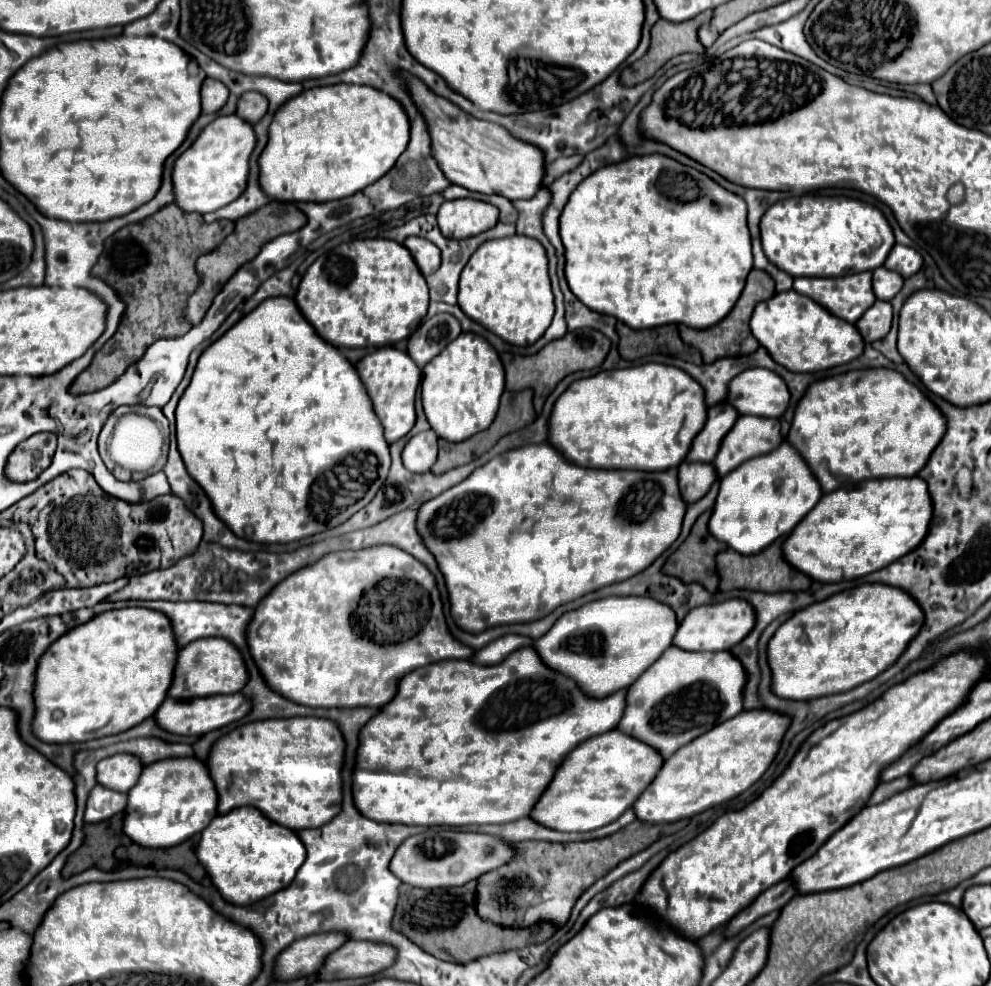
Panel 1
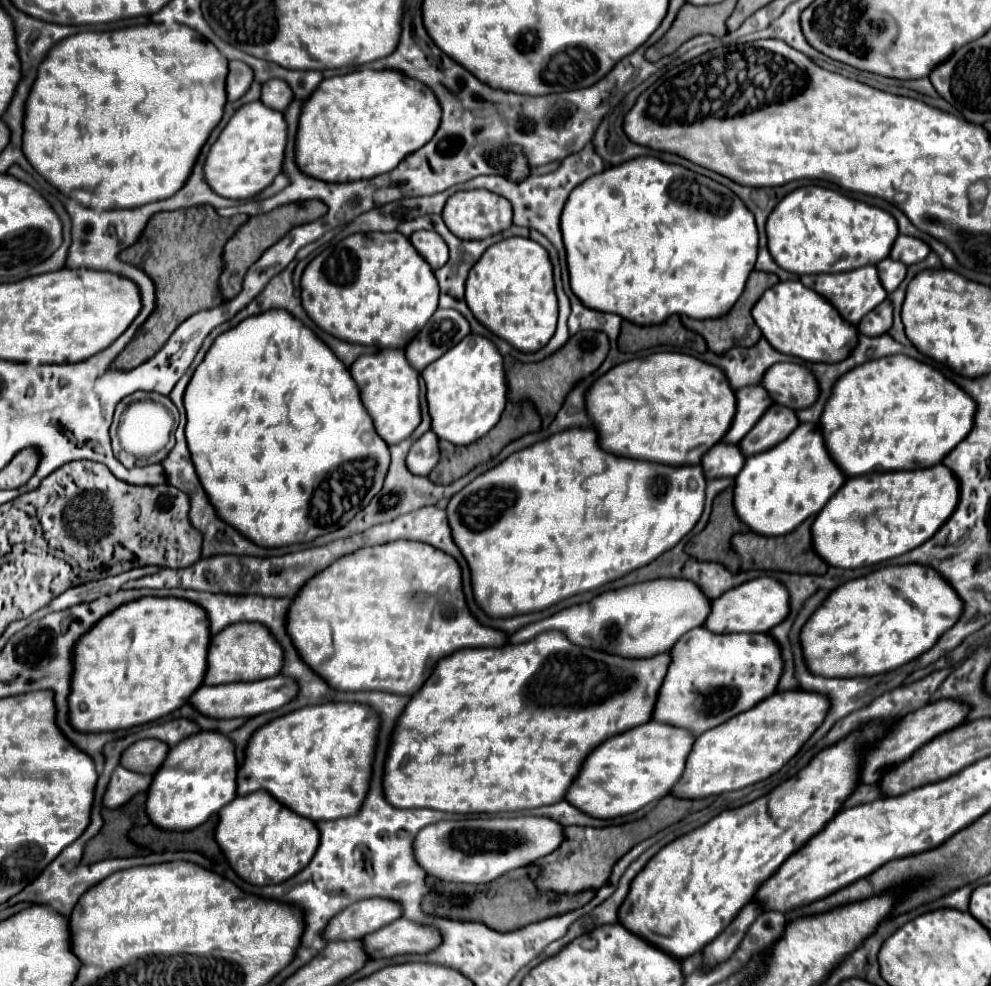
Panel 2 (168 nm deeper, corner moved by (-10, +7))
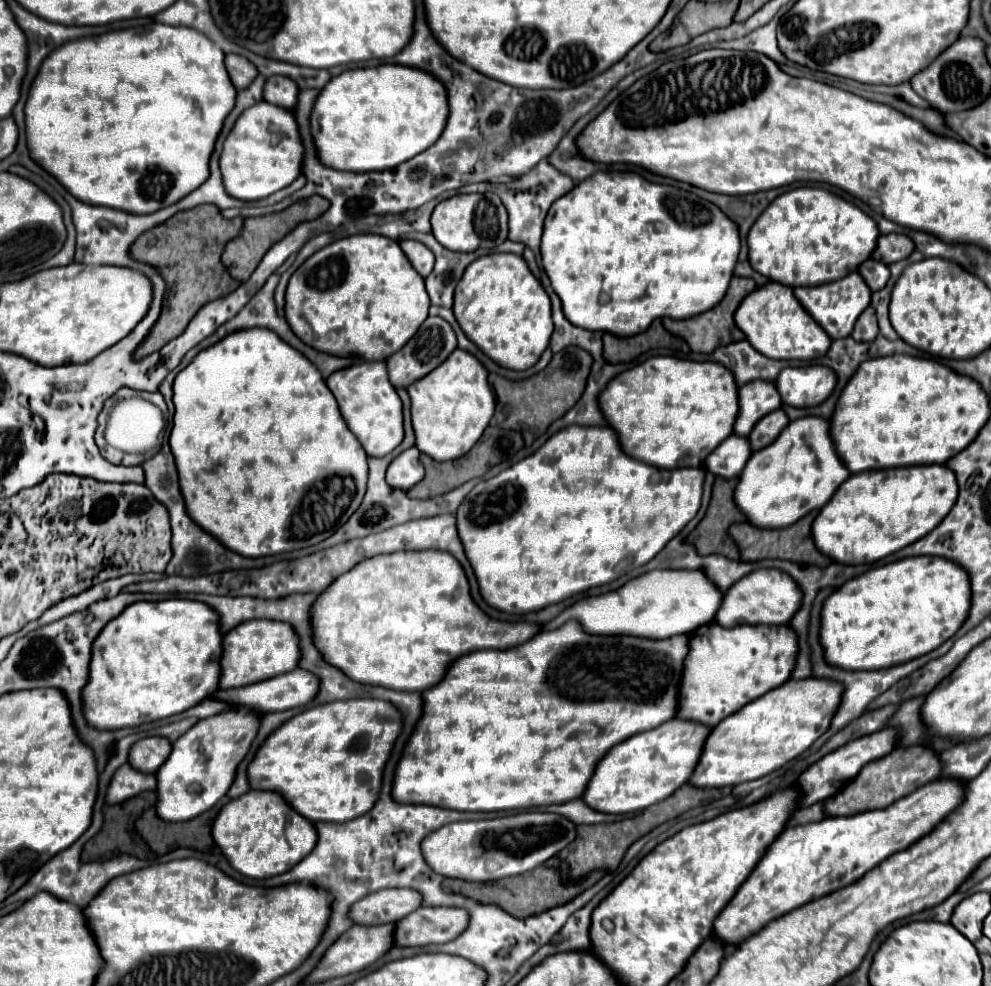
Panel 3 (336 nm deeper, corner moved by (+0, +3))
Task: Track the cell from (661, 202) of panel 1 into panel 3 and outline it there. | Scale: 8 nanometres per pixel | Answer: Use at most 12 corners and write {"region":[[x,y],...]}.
{"region":[[599,171],[541,261],[573,325],[633,337],[729,287],[717,205]]}

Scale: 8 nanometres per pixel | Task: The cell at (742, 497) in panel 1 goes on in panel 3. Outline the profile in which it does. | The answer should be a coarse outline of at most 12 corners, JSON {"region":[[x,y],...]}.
{"region":[[829,419],[751,455],[735,503],[757,527],[821,509],[849,475]]}

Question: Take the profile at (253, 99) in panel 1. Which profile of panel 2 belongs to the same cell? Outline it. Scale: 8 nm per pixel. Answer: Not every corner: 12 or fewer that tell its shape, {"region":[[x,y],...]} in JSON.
{"region":[[269,79],[261,89],[261,103],[283,111],[293,91],[281,79]]}

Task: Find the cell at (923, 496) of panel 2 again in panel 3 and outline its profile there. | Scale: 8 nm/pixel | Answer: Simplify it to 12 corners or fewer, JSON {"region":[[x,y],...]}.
{"region":[[947,465],[851,475],[813,521],[837,563],[879,561],[957,501]]}

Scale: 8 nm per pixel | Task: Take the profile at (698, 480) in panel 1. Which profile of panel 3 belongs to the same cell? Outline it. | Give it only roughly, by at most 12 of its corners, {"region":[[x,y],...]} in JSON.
{"region":[[731,435],[705,459],[713,475],[741,475],[751,445]]}

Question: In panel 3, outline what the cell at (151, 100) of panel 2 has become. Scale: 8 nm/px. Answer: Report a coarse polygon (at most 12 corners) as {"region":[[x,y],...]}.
{"region":[[197,29],[49,53],[29,153],[139,215],[209,179],[237,89]]}

